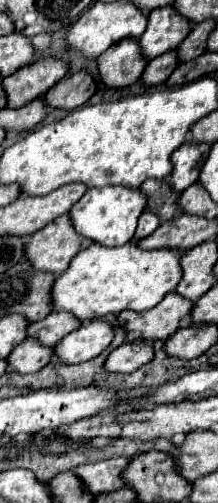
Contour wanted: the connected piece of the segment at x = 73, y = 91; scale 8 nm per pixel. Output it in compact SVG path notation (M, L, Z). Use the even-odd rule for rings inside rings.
M71 73L65 75L53 89L49 89L43 95L43 101L47 107L53 109L77 109L87 103L87 99L95 93L95 81L89 73Z

